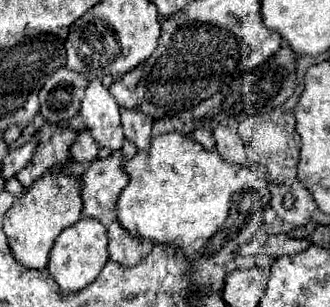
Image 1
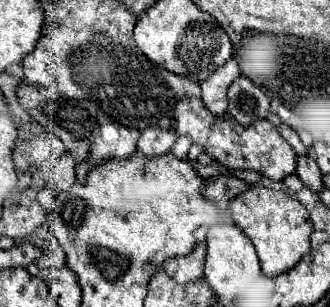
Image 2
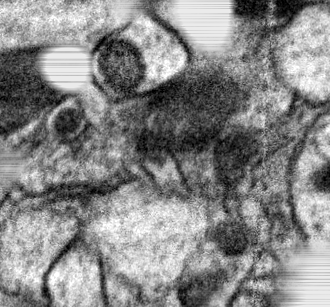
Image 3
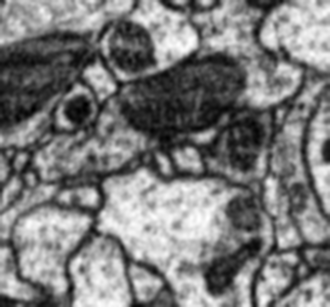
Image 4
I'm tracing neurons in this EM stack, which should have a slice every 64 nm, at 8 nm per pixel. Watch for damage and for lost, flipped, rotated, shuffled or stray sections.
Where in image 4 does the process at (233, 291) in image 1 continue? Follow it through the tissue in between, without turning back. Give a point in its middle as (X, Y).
(274, 278)

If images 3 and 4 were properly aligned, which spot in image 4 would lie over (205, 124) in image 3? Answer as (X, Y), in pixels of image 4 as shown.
(218, 100)

